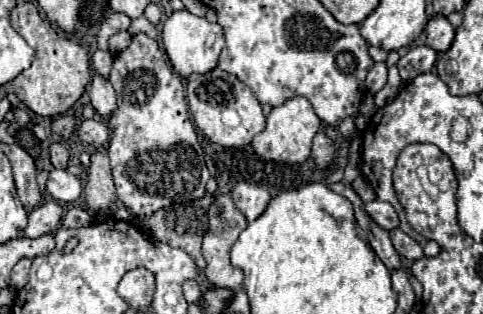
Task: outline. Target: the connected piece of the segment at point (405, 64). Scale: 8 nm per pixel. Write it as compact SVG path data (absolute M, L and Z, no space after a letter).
M419 46L419 48L411 48L407 54L401 56L401 60L397 62L399 72L401 72L401 80L409 82L415 76L419 76L421 72L431 72L433 66L437 62L437 52L431 50L429 46Z

